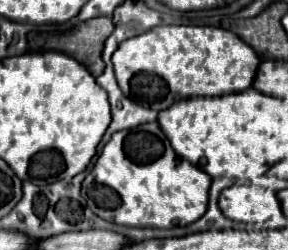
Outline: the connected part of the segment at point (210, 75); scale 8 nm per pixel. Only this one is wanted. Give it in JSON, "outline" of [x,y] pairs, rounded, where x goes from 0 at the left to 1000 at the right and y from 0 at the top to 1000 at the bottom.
{"outline":[[[552,100],[517,116],[497,140],[455,148],[427,164],[392,212],[385,244],[399,252],[399,308],[434,388],[469,404],[476,420],[566,444],[594,428],[608,404],[677,380],[788,380],[816,364],[851,364],[872,348],[885,284],[899,268],[892,212],[837,164],[816,132],[781,124],[767,108],[691,108],[691,100]]]}

